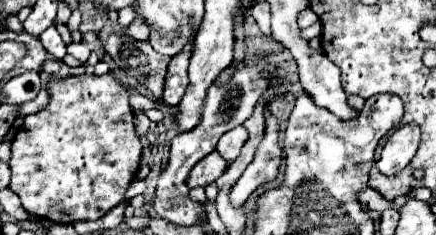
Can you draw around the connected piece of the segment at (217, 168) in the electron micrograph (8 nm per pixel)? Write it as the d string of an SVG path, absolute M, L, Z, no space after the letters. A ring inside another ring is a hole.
M212 151L208 157L204 157L204 161L196 163L192 173L188 175L188 187L206 187L214 183L226 171L226 167L228 161L224 161L220 153Z

